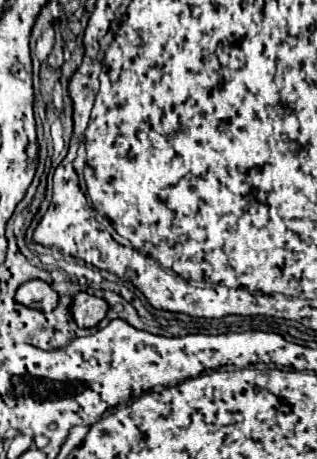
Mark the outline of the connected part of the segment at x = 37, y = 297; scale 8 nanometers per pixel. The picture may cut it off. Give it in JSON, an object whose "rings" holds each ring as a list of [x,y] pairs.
{"rings":[[[30,280],[30,282],[24,282],[18,288],[16,302],[24,304],[28,308],[50,312],[58,304],[58,294],[46,282],[42,282],[42,280]]]}

